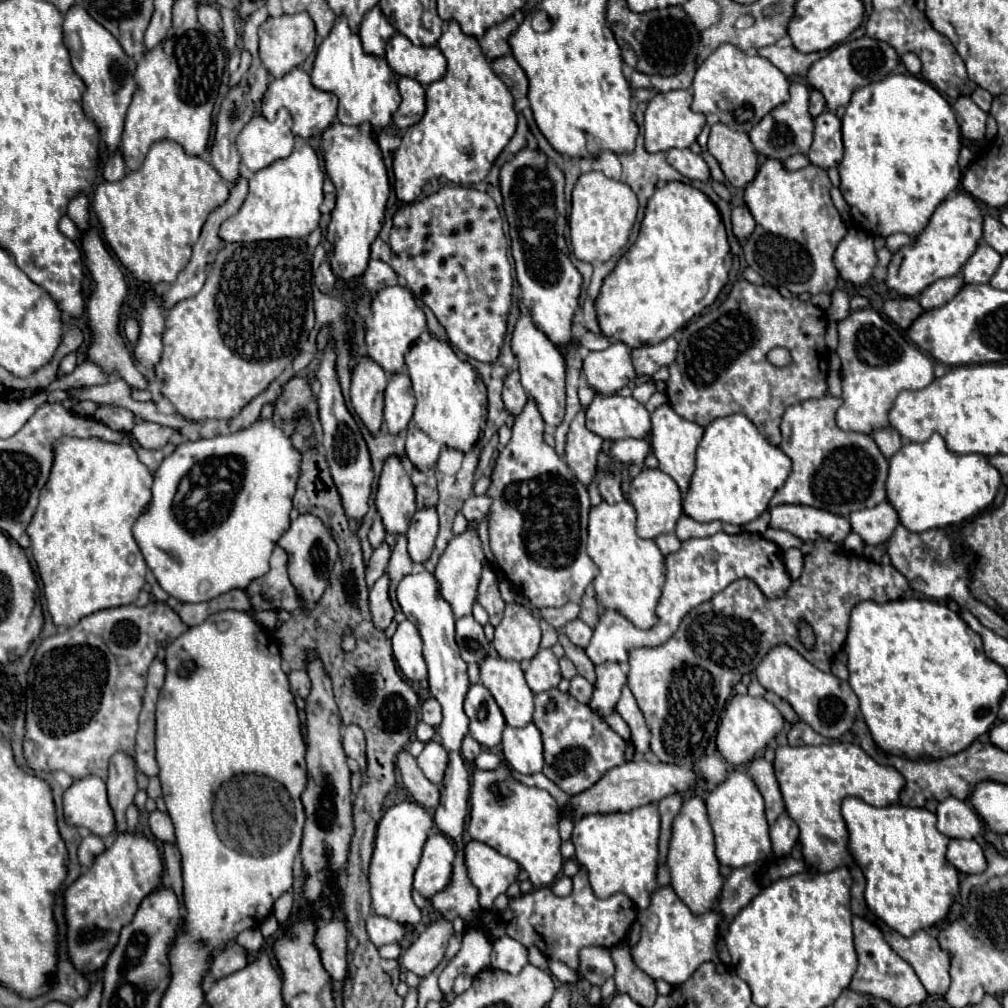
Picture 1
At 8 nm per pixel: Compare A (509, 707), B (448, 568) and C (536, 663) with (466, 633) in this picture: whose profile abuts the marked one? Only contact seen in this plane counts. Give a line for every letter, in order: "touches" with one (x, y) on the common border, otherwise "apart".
A: touches (484, 658)
B: touches (463, 616)
C: apart

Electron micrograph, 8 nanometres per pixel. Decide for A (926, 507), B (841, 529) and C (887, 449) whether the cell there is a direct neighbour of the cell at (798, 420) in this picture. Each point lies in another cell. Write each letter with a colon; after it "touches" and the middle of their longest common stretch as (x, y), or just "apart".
A: touches (886, 479)
B: touches (811, 506)
C: touches (878, 447)

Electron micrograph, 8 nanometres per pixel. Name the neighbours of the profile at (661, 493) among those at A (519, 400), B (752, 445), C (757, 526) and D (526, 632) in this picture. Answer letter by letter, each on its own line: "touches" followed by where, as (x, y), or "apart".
A: apart
B: touches (683, 505)
C: apart
D: apart

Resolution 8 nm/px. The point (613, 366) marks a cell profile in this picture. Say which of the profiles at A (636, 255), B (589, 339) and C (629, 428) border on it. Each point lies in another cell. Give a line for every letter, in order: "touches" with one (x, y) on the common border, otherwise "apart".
A: touches (623, 342)
B: touches (603, 348)
C: touches (607, 394)

